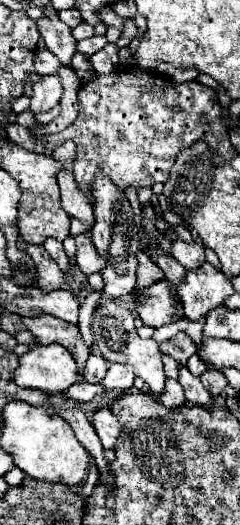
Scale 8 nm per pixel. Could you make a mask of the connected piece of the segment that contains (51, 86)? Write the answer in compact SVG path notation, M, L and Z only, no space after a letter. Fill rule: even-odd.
M57 75L43 77L39 83L33 85L33 95L31 95L29 111L33 115L37 115L37 113L45 113L45 111L53 109L59 103L61 93L63 93L63 89L61 89L61 83L59 83Z

